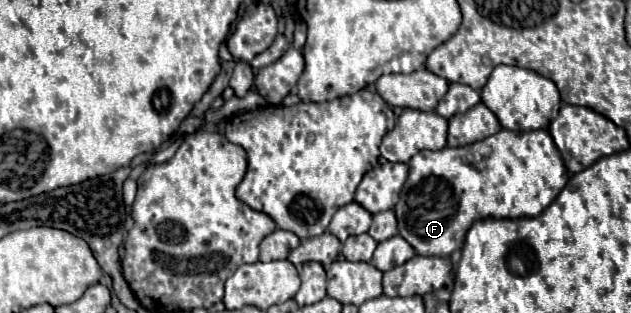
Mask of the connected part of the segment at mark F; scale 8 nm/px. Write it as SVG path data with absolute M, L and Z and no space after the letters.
M501 129L465 147L417 153L409 161L409 177L393 211L399 219L399 235L419 255L443 257L463 247L471 223L479 219L539 215L553 203L567 181L567 167L549 131L515 133Z

